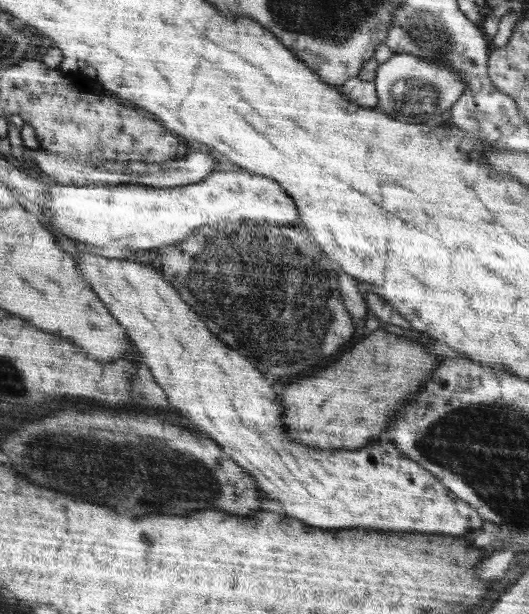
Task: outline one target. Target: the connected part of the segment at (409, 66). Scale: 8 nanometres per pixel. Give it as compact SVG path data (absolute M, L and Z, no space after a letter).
M410 53L394 54L386 63L380 64L376 77L373 80L376 86L378 98L378 109L388 113L400 121L412 122L414 124L436 123L449 116L449 110L458 103L460 96L466 89L466 78L464 74L452 70L450 65L438 64L436 62L426 62L424 59L416 58Z

